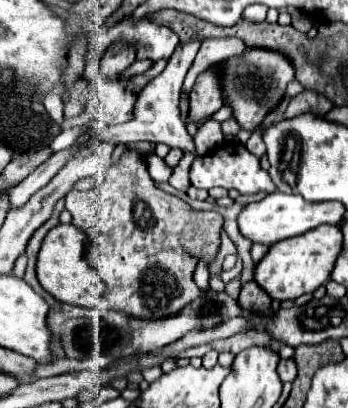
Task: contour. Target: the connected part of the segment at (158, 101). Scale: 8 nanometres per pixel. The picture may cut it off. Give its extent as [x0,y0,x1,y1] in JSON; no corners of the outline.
[100,40,200,154]

